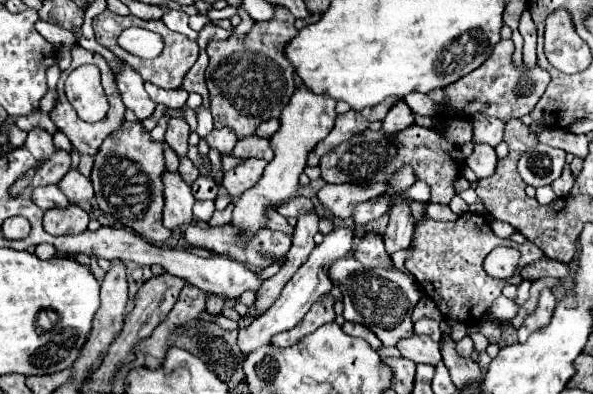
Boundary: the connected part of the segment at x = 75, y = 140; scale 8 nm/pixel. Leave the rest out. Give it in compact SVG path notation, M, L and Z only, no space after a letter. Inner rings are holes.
M74 46L74 48L72 48L72 64L70 64L70 68L68 68L68 74L70 74L76 66L80 66L80 64L94 64L94 66L98 66L100 72L102 72L102 86L104 86L104 92L106 92L106 98L108 98L108 104L110 104L110 110L108 110L106 118L100 120L100 122L96 122L96 124L88 124L88 122L84 122L84 120L78 118L76 110L72 108L72 104L68 102L68 98L66 98L66 94L64 94L64 80L66 80L66 74L62 74L60 80L58 80L58 86L56 86L56 90L58 90L58 100L56 100L56 106L50 110L50 118L52 118L52 122L56 124L56 128L58 128L60 132L64 132L64 134L70 138L72 148L74 148L76 152L80 152L80 156L84 156L84 154L94 156L94 154L98 152L100 144L104 142L104 138L110 136L114 130L118 130L118 128L122 126L126 106L124 106L122 100L120 100L118 86L116 86L116 76L112 74L112 70L108 68L106 60L104 60L100 54L92 54L92 52L84 50L82 46Z

